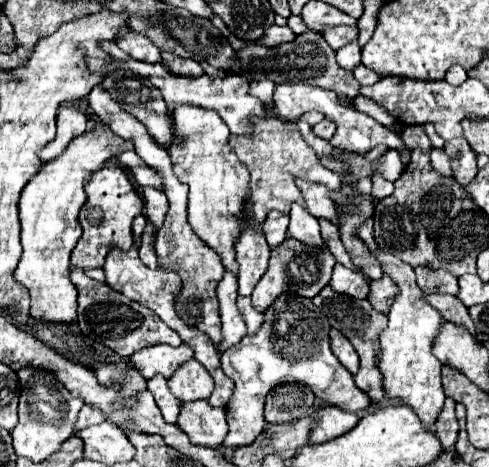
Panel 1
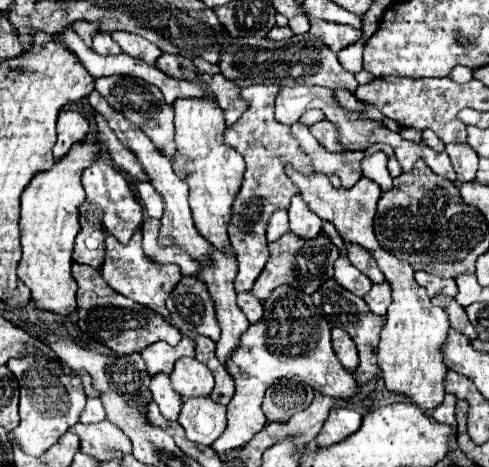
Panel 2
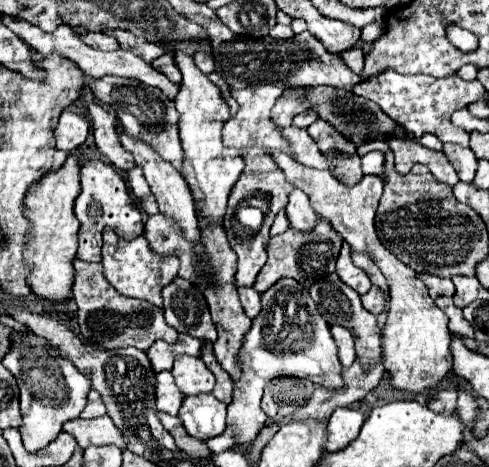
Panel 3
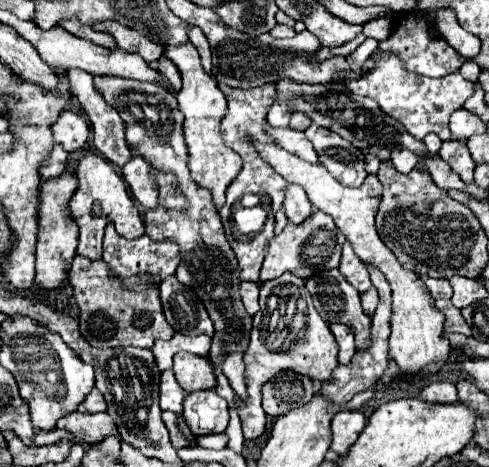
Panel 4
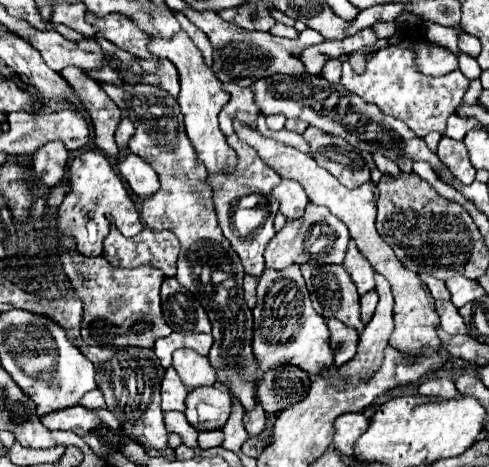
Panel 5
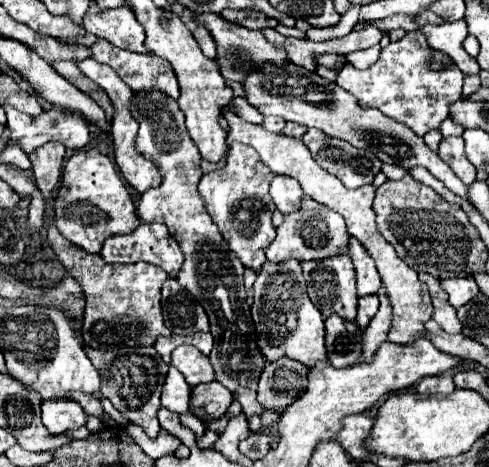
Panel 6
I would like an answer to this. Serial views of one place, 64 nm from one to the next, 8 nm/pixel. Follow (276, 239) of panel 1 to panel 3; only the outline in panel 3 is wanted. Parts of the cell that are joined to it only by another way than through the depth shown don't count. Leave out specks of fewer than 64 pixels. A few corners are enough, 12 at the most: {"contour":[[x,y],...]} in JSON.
{"contour":[[284,210],[276,214],[270,236],[282,234],[288,224]]}

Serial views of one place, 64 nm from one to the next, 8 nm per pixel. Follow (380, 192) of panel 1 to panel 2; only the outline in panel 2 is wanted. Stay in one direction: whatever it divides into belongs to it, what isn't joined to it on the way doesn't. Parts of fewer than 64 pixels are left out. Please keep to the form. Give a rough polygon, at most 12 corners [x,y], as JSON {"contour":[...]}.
{"contour":[[383,152],[365,157],[362,176],[382,192],[393,187],[388,157]]}

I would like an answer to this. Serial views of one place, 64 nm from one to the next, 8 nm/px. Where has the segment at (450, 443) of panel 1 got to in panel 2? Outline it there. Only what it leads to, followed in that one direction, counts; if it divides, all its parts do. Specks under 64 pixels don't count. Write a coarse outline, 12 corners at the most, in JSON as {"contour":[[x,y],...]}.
{"contour":[[446,394],[444,402],[434,408],[434,418],[456,432],[454,406],[456,396]]}

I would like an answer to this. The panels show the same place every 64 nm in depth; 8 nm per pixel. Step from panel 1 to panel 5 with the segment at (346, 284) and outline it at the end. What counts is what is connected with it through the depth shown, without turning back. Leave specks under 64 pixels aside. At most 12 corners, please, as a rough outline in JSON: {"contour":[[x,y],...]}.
{"contour":[[348,244],[342,266],[358,294],[374,290],[374,268]]}

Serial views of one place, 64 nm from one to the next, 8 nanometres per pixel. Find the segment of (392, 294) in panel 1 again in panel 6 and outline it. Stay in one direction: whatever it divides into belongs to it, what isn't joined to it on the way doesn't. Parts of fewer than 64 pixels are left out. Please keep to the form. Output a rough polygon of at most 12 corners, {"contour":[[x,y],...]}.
{"contour":[[378,296],[358,300],[356,324],[366,328],[378,312]]}

